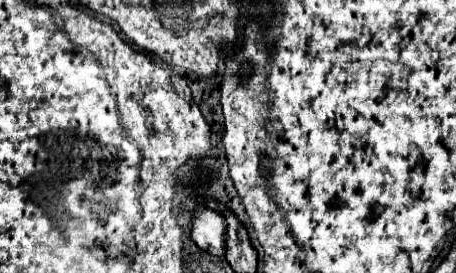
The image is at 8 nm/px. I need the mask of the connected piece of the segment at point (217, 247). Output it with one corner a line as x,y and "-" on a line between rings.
198,208
198,214
194,218
192,228
192,240
198,244
200,250
210,252
212,256
224,256
226,254
226,218
222,214

